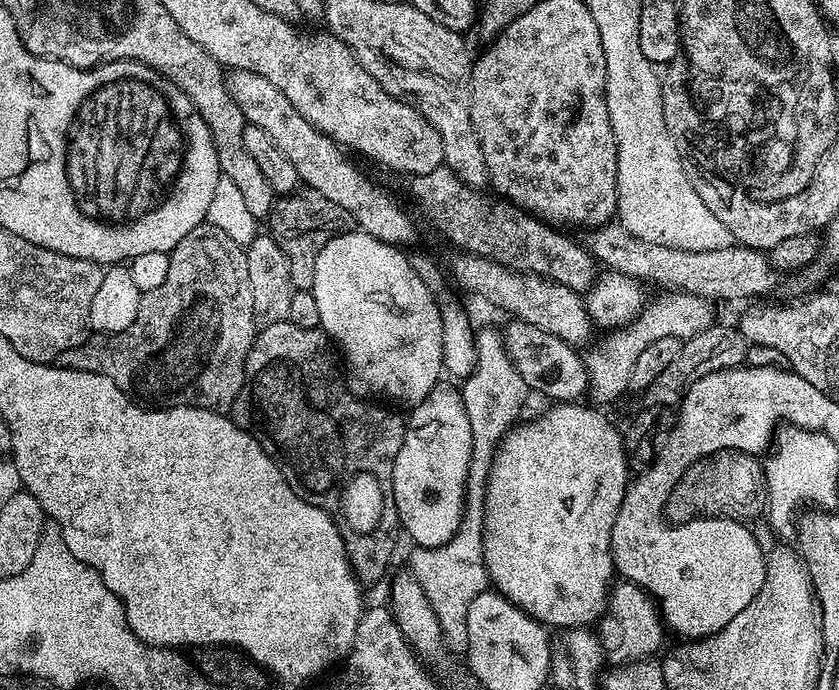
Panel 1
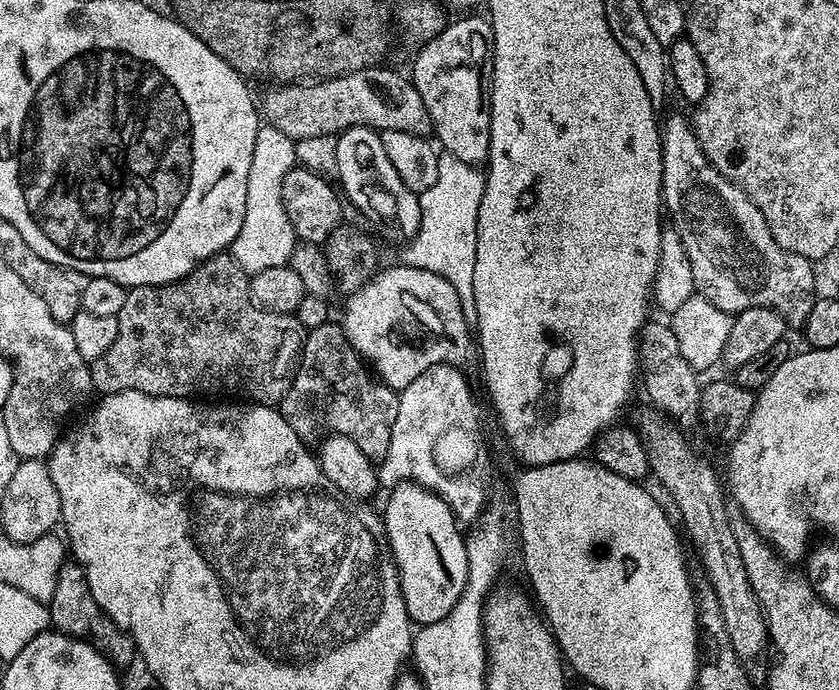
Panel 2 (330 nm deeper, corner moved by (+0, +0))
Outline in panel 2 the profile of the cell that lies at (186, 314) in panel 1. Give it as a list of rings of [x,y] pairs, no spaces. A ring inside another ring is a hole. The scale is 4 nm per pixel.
[[[221,254],[177,283],[131,289],[126,306],[116,317],[118,338],[114,338],[114,346],[102,358],[91,361],[93,389],[100,394],[138,390],[151,396],[216,398],[225,388],[253,404],[279,405],[296,377],[306,330],[295,315],[275,316],[256,307],[250,298],[249,279],[249,273],[233,256]]]

